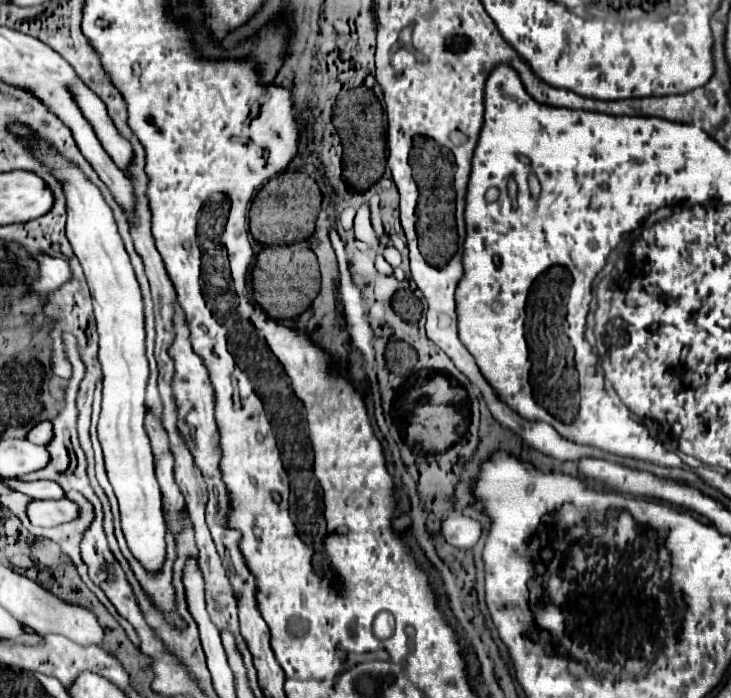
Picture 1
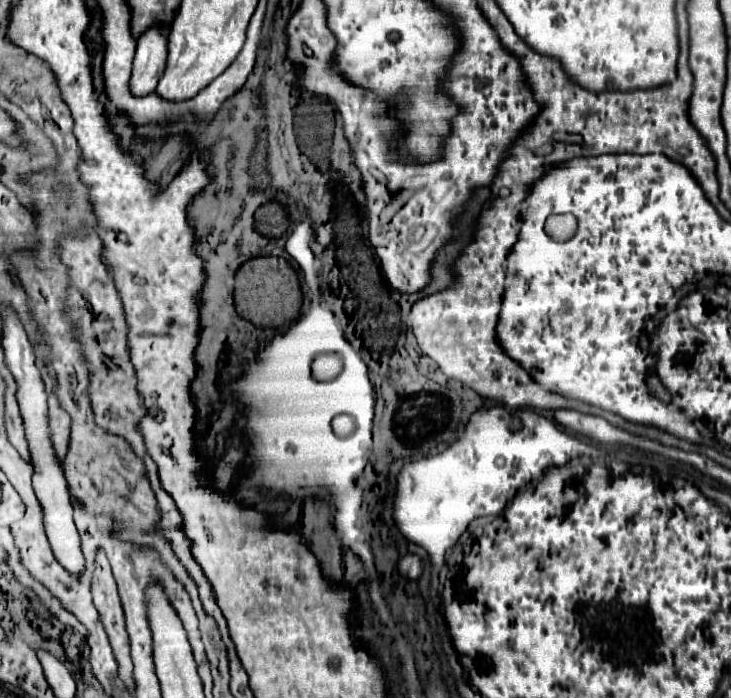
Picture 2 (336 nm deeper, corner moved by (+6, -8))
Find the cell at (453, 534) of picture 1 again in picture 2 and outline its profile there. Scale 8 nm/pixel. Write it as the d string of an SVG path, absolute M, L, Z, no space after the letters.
M406 554L398 560L398 572L406 578L406 580L416 580L422 574L422 562L418 556Z

